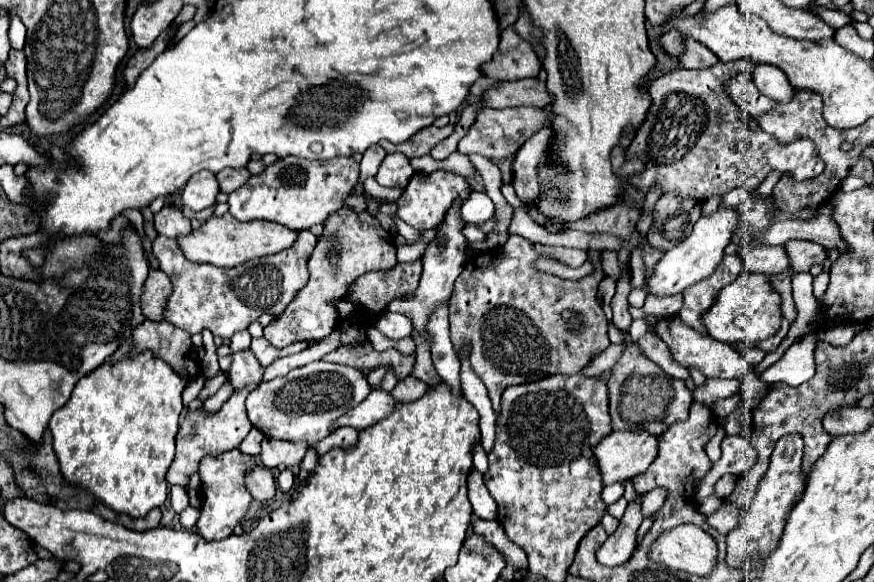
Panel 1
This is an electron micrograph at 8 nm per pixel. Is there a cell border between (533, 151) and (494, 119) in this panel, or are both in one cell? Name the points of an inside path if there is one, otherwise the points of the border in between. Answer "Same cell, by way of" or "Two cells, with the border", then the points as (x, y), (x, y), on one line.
Two cells, with the border (513, 157), (515, 157), (515, 155), (518, 153), (518, 150), (538, 130), (541, 130), (545, 127), (548, 128)

